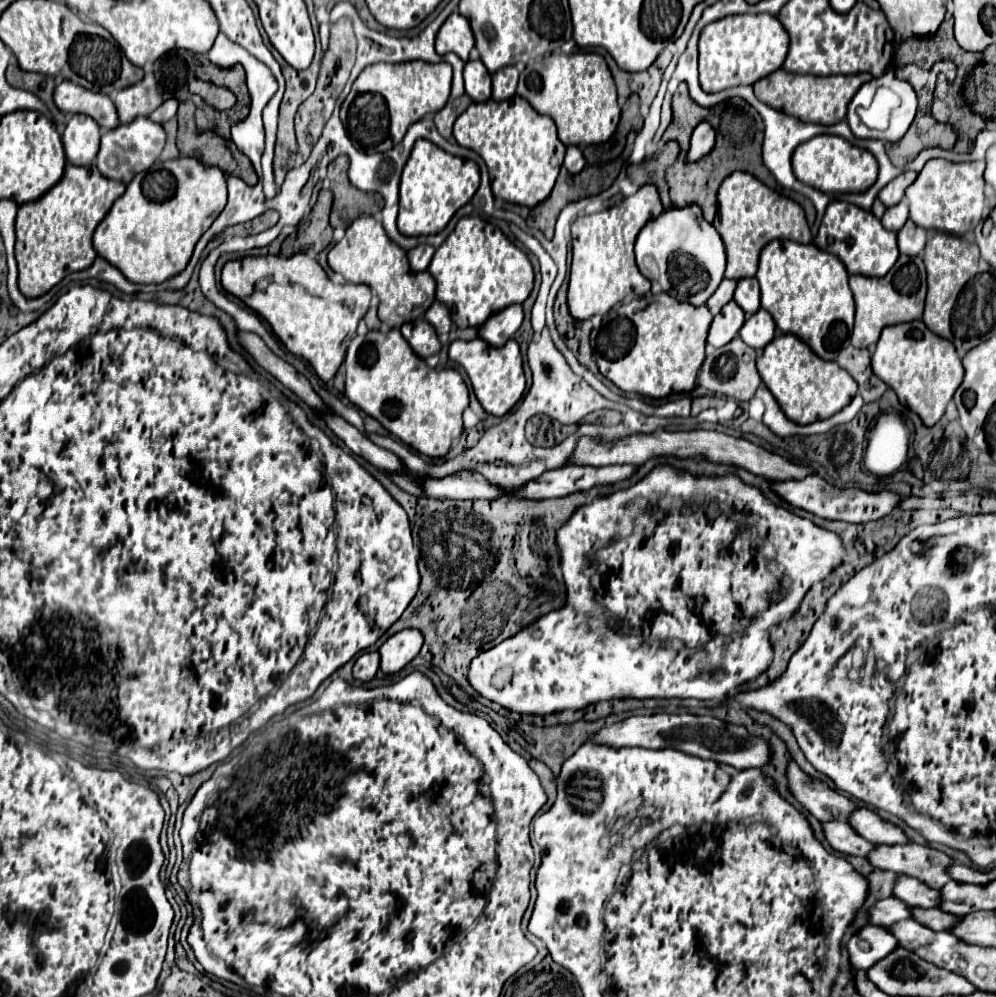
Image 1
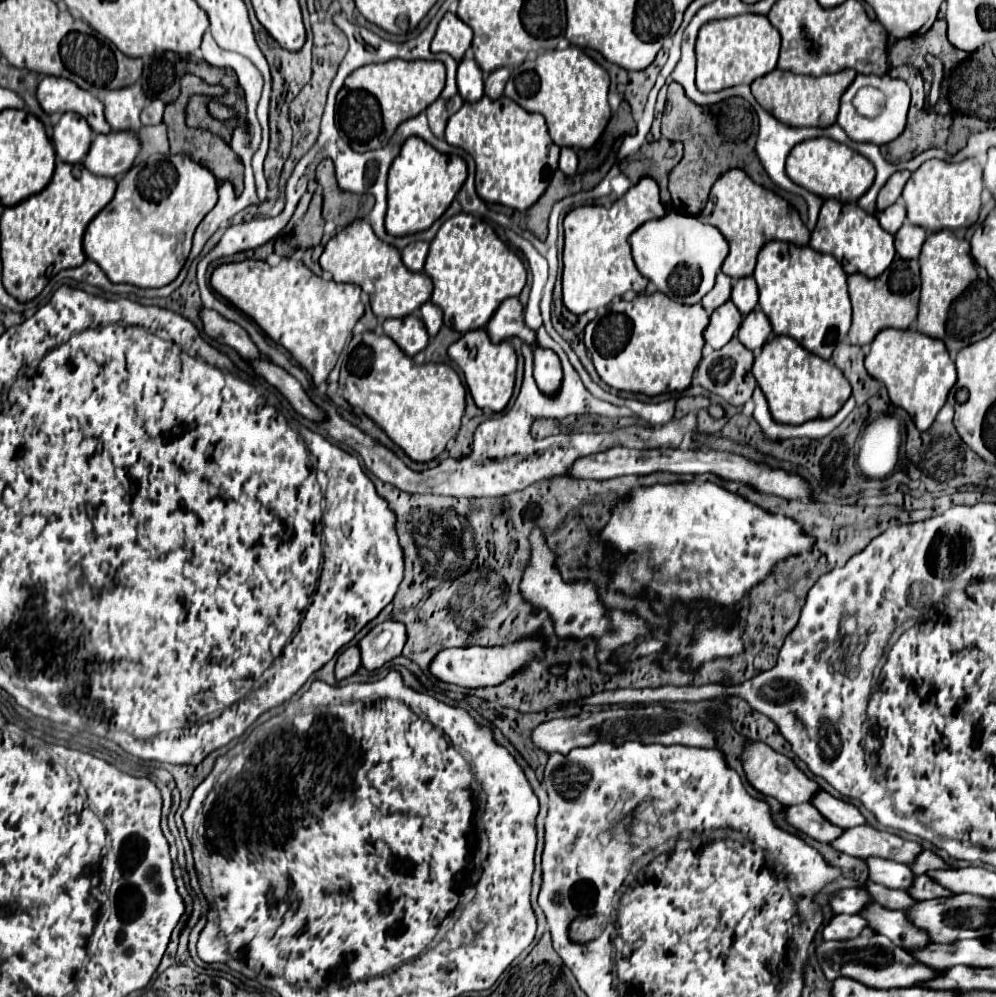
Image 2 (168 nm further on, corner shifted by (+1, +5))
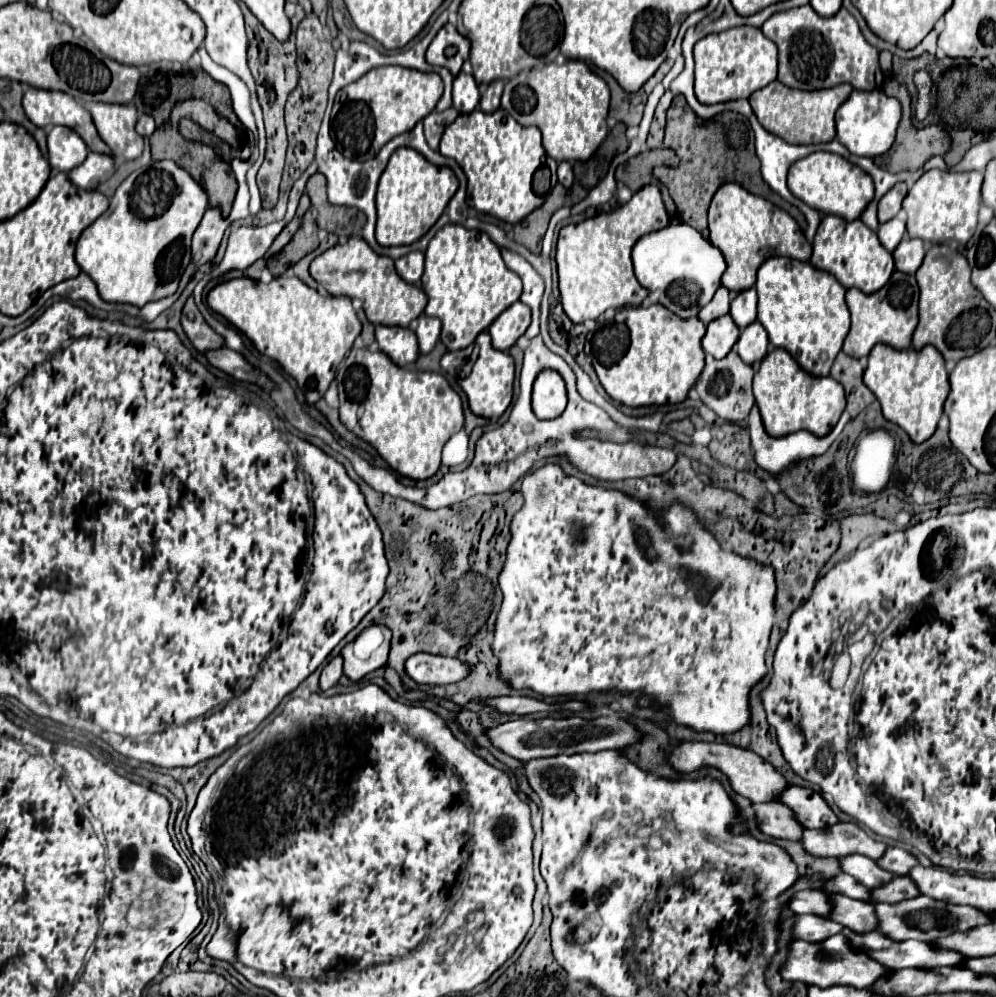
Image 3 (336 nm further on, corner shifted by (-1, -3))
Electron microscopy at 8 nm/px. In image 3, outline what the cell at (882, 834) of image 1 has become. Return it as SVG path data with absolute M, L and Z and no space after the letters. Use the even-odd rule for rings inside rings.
M788 786L788 790L780 796L780 802L784 802L806 828L824 828L840 822L826 800L810 788Z

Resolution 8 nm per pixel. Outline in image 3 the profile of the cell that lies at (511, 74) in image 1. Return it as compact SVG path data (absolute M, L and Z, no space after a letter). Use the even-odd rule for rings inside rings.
M502 80L492 82L492 84L488 86L488 90L482 94L480 110L484 110L484 112L498 110L498 108L500 108L500 96L502 96L502 90L504 90L504 82L502 82Z

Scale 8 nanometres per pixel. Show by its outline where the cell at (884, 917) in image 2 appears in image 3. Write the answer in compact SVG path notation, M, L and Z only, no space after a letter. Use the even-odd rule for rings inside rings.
M832 894L832 914L830 918L852 932L864 934L864 932L874 932L878 930L878 916L876 908L870 902L860 902L852 898L844 898L840 894Z

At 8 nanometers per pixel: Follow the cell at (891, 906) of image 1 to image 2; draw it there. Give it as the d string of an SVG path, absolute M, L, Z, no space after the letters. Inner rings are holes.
M842 888L828 900L830 908L842 914L858 914L868 902L870 896L864 888Z

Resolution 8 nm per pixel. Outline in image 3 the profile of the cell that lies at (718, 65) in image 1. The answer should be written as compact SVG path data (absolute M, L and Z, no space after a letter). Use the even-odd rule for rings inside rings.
M738 26L718 34L710 34L696 42L696 98L704 104L718 104L736 98L748 98L752 92L776 80L778 48L768 40L760 28Z

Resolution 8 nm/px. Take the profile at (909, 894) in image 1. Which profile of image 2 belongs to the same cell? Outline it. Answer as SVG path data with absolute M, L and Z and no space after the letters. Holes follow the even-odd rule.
M866 858L864 860L868 864L868 874L870 880L888 886L888 888L900 888L900 890L908 890L912 886L912 870L906 864L898 864L898 862L890 862L884 858Z

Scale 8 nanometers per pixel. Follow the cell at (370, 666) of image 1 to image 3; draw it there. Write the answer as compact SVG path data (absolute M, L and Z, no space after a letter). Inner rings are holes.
M342 656L332 658L332 660L324 666L324 670L322 670L320 688L322 688L322 690L328 690L328 688L332 688L334 684L338 684L338 680L344 676L342 670L344 670L344 666L342 666Z

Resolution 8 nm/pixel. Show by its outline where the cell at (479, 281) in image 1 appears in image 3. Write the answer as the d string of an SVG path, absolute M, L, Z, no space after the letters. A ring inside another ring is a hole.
M446 224L426 248L426 270L420 282L428 296L426 314L442 322L440 340L448 350L462 350L486 330L508 306L520 300L522 282L508 270L500 248L482 230L468 230L460 224Z

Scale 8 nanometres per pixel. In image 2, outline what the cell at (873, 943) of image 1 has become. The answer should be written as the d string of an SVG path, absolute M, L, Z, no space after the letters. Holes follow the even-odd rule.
M834 914L830 922L822 928L822 938L824 940L848 940L856 938L860 930L866 926L866 920L860 918L858 914Z

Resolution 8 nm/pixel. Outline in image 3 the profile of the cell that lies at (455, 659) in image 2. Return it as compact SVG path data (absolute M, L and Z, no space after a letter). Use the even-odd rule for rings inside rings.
M414 654L406 660L406 672L418 684L432 684L432 686L448 686L458 684L460 680L470 676L470 666L460 662L458 658L434 656L434 654Z

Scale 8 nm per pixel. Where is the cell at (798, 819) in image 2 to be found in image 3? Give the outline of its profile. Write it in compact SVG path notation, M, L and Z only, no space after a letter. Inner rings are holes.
M780 802L768 804L754 804L758 826L764 834L772 838L786 838L786 840L802 840L804 826L796 820L794 812Z

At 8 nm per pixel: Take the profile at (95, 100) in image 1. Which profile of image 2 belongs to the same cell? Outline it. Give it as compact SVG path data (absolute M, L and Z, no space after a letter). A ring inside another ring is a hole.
M44 76L36 88L38 104L46 114L76 112L86 118L96 134L108 134L110 126L104 120L104 104L74 82L56 76Z

